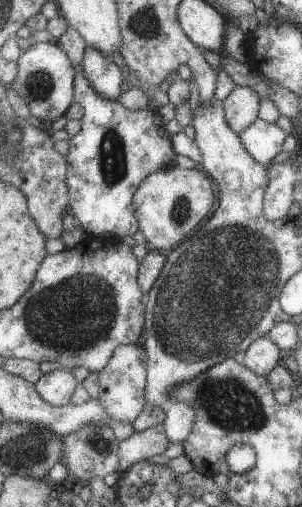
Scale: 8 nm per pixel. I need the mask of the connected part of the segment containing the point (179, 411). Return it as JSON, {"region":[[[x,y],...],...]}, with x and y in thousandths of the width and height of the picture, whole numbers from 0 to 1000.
{"region":[[[570,791],[546,807],[530,836],[563,876],[603,872],[629,852],[646,826],[646,813],[609,791]]]}

